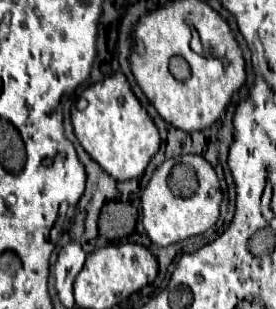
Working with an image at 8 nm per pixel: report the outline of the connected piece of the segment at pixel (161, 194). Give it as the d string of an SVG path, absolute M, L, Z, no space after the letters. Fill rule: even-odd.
M181 155L177 159L165 161L151 175L149 185L143 187L143 191L141 191L141 225L145 227L149 239L155 245L167 247L167 245L185 241L189 237L203 235L205 231L215 227L215 223L219 221L219 215L221 215L221 211L219 211L221 209L221 199L223 199L223 193L221 193L221 187L219 187L219 177L217 177L215 169L211 167L211 163L205 157L199 157L199 155ZM177 163L191 165L195 169L195 173L197 173L199 189L191 197L177 197L177 195L173 195L173 191L169 187L171 169Z

